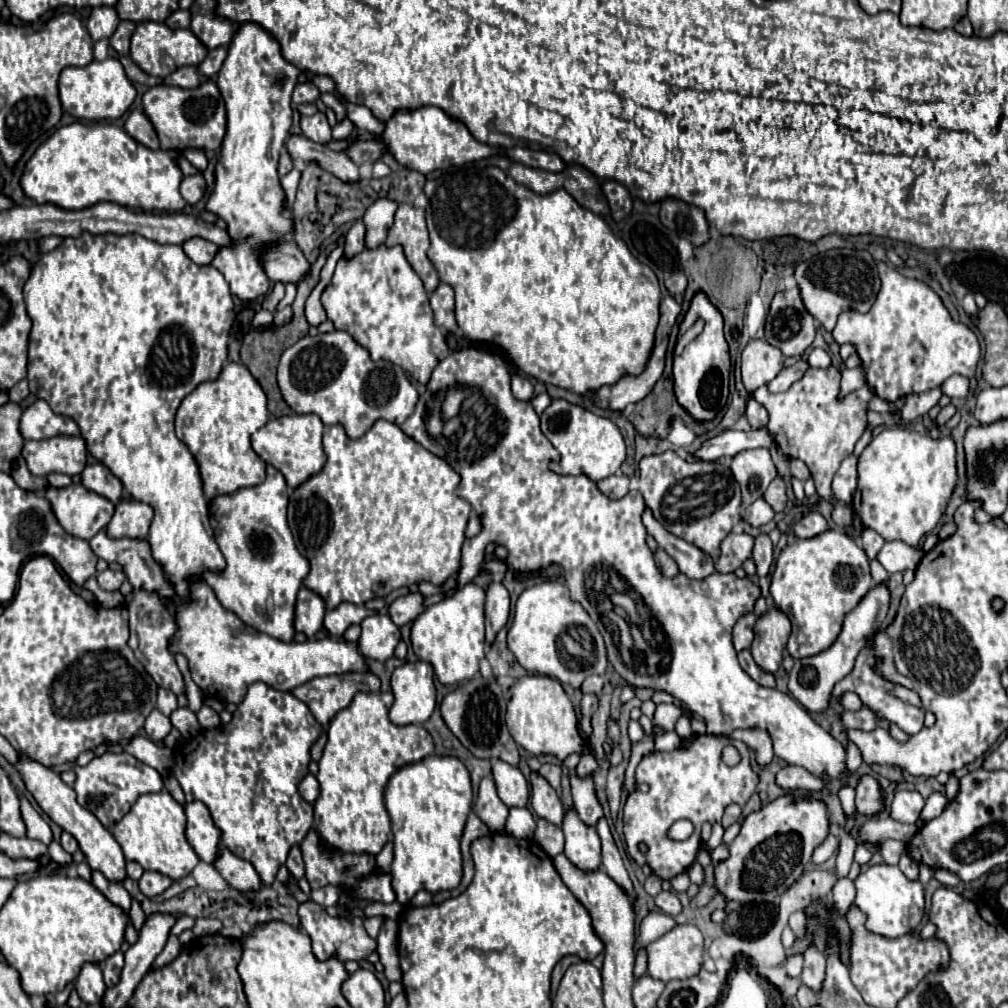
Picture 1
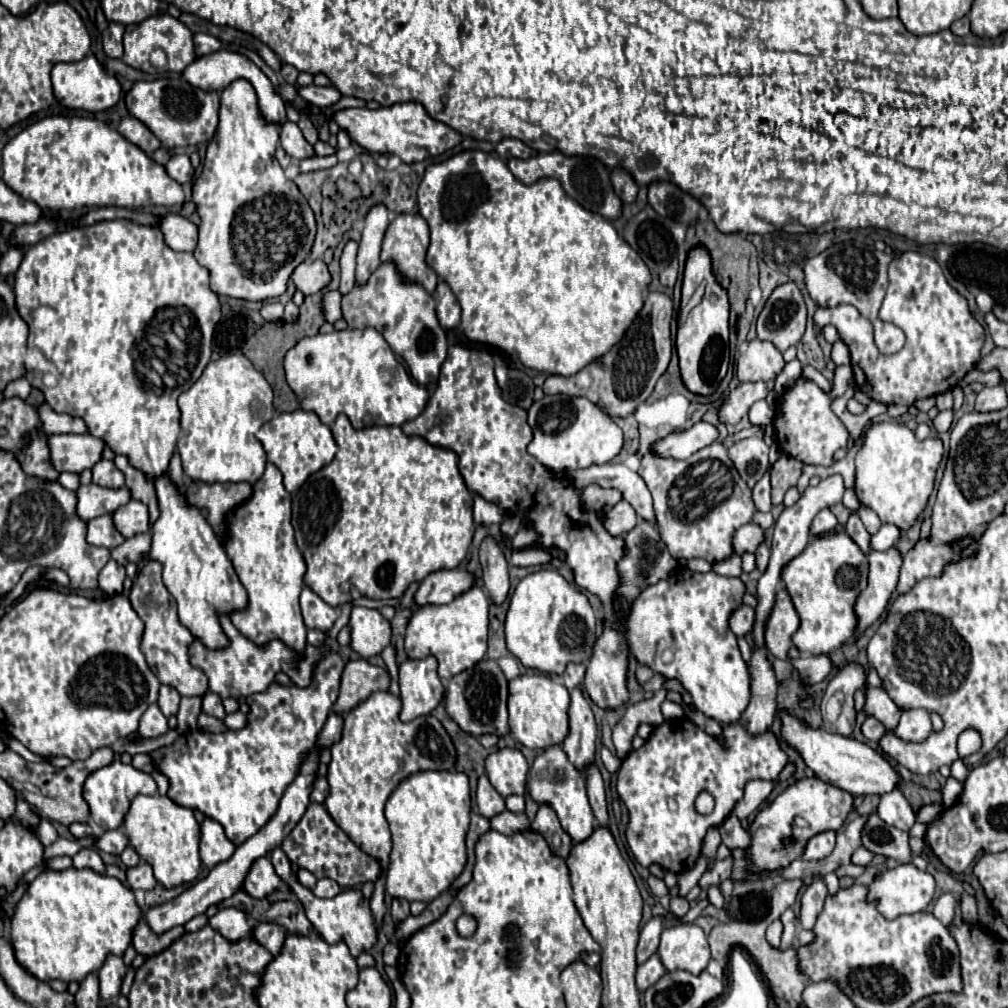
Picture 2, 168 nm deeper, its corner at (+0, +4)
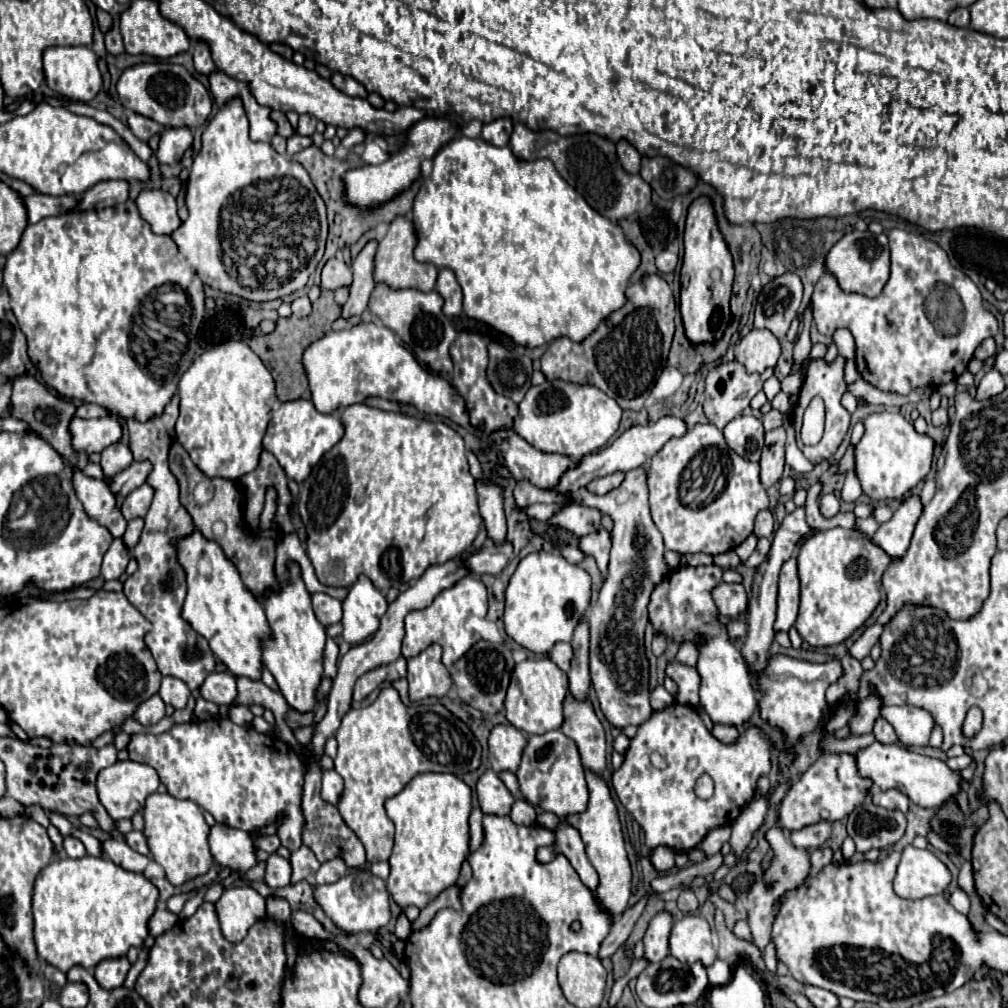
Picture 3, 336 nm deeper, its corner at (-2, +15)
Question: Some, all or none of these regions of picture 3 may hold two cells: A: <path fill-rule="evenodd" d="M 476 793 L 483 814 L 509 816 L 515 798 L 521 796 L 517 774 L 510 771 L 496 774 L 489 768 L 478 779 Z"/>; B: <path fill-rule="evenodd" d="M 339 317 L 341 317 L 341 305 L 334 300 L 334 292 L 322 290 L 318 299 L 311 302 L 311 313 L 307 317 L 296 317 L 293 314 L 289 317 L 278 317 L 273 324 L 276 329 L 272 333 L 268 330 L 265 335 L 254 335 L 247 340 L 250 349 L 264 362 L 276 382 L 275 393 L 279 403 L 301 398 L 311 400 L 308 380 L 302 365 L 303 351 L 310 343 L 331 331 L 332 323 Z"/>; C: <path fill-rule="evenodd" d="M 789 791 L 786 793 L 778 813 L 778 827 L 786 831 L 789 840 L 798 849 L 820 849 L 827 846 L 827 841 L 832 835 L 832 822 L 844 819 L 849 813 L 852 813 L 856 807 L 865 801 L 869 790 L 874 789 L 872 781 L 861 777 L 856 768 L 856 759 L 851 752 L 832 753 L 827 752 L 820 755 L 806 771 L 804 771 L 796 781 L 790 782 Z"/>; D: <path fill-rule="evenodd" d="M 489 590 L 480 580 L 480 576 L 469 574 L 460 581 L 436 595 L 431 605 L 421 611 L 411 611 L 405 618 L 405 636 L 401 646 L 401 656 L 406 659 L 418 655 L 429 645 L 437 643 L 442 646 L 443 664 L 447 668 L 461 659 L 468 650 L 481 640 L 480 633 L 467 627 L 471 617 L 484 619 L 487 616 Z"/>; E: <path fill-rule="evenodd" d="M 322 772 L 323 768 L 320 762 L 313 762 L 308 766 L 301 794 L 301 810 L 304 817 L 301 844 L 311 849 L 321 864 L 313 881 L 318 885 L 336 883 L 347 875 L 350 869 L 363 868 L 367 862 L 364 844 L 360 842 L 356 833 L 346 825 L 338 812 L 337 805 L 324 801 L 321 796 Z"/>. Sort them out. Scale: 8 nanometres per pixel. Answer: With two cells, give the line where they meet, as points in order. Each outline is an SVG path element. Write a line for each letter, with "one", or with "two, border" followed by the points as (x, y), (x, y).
A: two, border (499, 774), (499, 778), (514, 798)
B: one
C: two, border (831, 823), (827, 820), (819, 820), (787, 833)
D: one
E: two, border (320, 863), (338, 856), (350, 868)

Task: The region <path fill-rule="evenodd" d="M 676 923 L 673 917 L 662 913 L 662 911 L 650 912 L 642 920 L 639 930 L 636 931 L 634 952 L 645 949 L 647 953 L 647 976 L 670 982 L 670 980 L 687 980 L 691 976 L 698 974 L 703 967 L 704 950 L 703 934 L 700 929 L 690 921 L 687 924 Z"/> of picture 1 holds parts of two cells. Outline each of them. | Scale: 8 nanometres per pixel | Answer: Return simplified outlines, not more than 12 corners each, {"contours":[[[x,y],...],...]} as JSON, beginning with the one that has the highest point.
{"contours":[[[662,911],[650,912],[635,935],[635,954],[678,924]],[[690,921],[646,946],[647,976],[687,980],[703,967]]]}

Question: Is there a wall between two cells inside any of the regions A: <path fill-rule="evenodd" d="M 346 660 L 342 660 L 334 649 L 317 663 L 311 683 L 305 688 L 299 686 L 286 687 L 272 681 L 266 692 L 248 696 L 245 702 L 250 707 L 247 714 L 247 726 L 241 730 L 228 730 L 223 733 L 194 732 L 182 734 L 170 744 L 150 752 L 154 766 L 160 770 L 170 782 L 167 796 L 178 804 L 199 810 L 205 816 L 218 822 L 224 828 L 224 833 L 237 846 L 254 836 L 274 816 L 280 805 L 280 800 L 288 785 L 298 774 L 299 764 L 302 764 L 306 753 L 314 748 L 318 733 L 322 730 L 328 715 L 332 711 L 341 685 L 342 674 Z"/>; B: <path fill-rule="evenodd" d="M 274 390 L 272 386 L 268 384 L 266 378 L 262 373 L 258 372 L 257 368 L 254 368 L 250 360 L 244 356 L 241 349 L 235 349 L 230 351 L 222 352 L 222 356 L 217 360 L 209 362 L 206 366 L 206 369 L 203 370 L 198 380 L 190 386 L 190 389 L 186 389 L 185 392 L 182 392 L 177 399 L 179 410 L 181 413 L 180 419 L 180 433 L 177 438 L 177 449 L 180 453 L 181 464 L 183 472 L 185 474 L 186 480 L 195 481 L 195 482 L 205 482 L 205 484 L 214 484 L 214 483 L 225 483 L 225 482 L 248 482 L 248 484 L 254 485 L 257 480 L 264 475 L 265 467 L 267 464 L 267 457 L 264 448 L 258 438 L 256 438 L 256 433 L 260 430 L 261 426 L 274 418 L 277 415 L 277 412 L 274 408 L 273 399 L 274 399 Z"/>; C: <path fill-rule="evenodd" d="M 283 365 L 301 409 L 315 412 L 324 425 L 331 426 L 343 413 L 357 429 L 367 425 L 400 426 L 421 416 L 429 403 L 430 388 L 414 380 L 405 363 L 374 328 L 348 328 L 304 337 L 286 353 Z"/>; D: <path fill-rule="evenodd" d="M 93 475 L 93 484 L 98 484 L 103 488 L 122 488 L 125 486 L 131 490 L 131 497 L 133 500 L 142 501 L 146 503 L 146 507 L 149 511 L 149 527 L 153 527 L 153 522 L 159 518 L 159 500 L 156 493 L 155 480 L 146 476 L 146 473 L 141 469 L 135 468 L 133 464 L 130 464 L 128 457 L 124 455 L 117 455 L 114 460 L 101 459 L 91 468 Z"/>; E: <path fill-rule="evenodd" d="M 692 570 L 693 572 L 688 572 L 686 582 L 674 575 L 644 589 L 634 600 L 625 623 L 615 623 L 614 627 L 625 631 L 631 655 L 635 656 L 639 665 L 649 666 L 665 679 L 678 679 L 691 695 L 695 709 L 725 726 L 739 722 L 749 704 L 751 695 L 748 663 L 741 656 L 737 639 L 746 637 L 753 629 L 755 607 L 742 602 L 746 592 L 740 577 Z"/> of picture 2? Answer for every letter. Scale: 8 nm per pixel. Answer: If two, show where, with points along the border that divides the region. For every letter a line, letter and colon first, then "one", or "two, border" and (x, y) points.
A: one
B: one
C: one
D: two, border (114, 460), (113, 462), (124, 476), (125, 484)
E: two, border (742, 602), (730, 613), (727, 619), (729, 629), (737, 638)

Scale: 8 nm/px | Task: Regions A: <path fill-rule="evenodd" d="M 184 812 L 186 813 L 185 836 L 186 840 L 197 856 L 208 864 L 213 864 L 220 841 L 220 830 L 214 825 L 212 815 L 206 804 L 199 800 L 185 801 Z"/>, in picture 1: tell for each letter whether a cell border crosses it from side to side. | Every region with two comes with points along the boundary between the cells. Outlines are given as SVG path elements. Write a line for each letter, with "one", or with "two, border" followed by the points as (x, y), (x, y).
A: one

